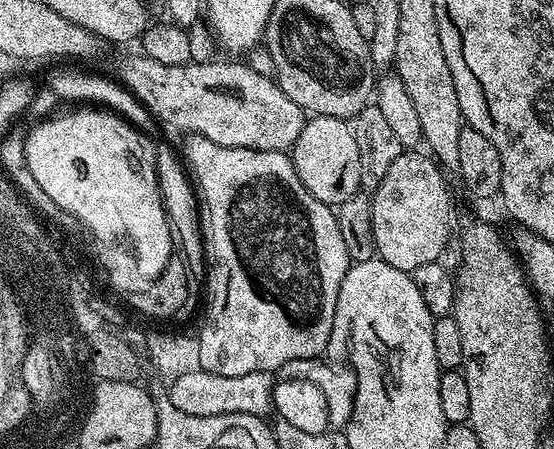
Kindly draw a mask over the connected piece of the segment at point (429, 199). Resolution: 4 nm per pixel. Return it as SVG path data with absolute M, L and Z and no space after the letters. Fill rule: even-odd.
M418 149L403 150L396 161L392 161L384 181L372 193L372 235L377 258L383 259L392 269L413 273L420 265L439 262L450 243L450 191L446 188L447 176L443 168L429 154Z

